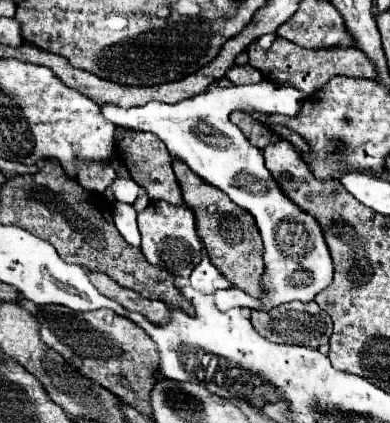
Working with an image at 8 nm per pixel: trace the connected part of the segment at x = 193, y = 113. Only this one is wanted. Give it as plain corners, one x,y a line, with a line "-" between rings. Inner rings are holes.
262,82
232,88
216,86
174,106
164,102
148,102
134,108
112,104
100,106
104,118
112,124
128,130
156,134
166,144
172,158
188,164
188,168
196,176
226,192
234,204
254,216
264,242
266,270
262,274
262,296
252,298
242,290
218,290
214,298
216,306
222,312
234,306
268,312
280,304
294,300
310,302
332,282
334,274
332,258
318,222
310,214
304,214
298,206
292,206
292,202
288,202
288,198
280,194
280,188
264,166
262,150
246,142
244,134
228,118
230,112
244,110
242,106
256,106
256,86
262,86

